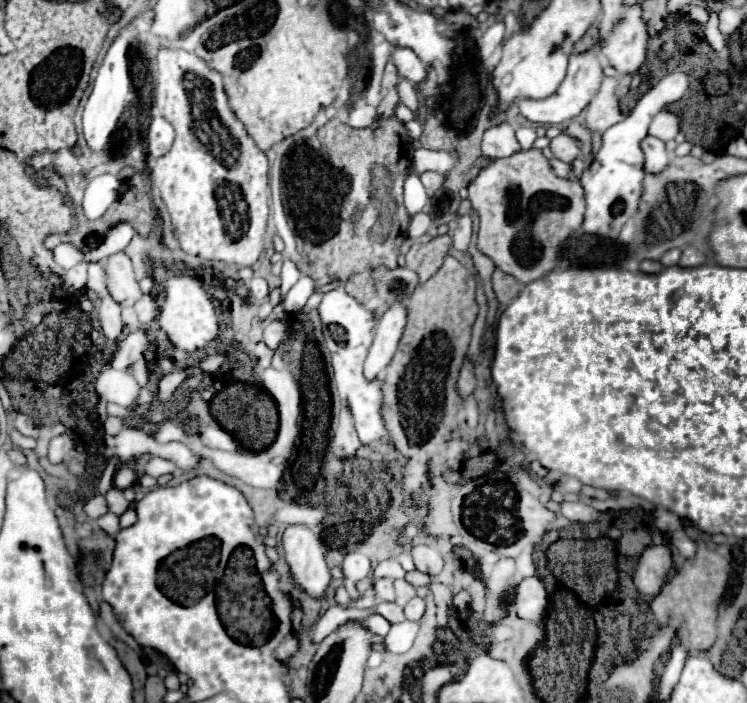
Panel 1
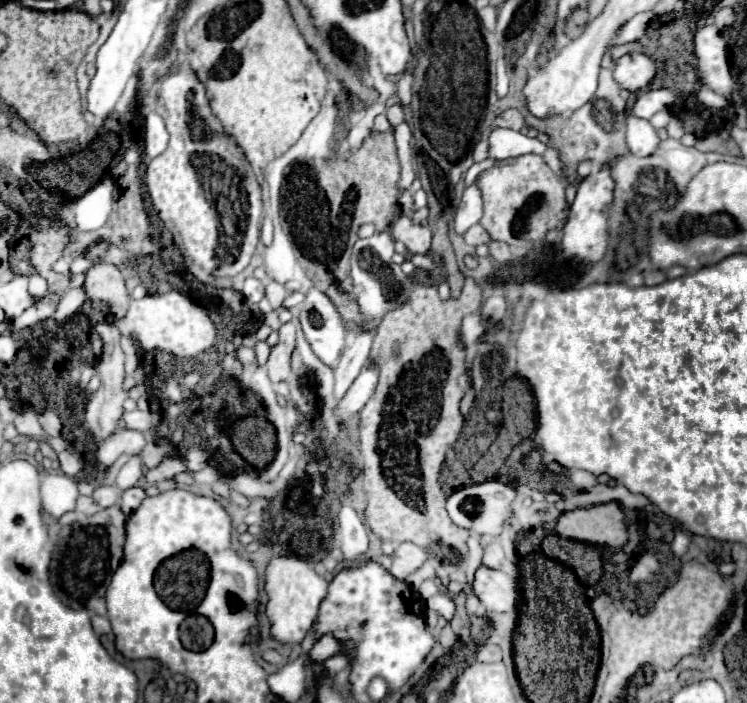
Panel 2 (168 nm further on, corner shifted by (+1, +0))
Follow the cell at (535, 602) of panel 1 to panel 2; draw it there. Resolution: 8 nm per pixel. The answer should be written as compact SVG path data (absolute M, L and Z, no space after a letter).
M504 564L500 570L480 566L476 572L474 592L488 610L518 612L520 608L520 580L512 564Z

